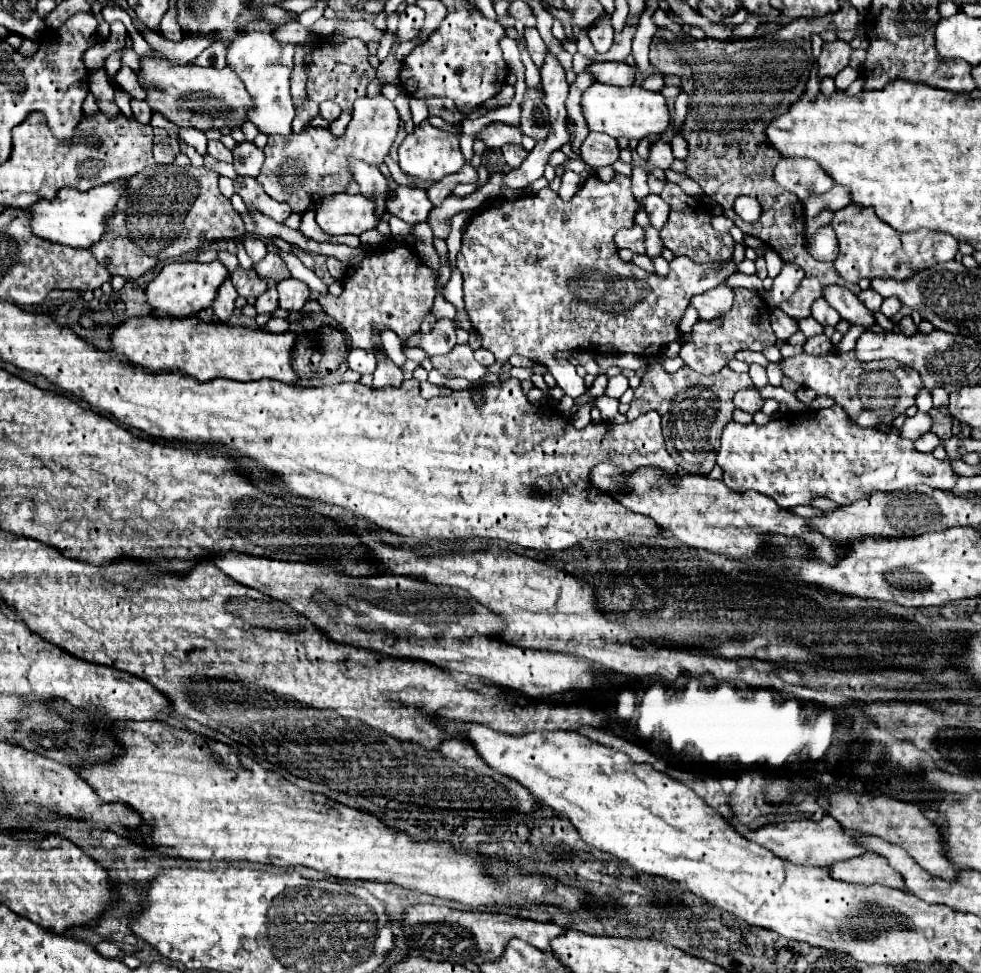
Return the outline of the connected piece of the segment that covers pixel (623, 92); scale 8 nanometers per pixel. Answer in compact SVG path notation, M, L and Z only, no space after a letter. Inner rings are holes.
M593 83L583 93L583 113L585 113L587 125L591 131L601 131L615 139L619 139L619 137L627 137L627 139L655 137L655 135L665 133L665 129L671 121L667 99L661 93L645 91L639 85L615 87L615 85L605 85L605 83Z

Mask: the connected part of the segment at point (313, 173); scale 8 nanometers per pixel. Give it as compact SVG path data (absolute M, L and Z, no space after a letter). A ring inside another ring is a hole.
M383 95L361 97L355 101L353 119L341 137L333 137L327 129L305 127L301 133L291 133L289 137L269 137L263 147L265 163L257 181L263 185L265 193L275 201L285 201L295 213L305 211L309 205L317 203L325 195L343 193L353 179L347 169L347 159L363 159L369 165L381 165L389 155L395 141L401 117L393 101Z

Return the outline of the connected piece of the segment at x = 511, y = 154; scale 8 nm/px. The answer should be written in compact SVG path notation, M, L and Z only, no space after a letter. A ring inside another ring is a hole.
M505 145L505 147L501 147L501 151L511 169L517 169L527 157L527 151L521 145Z

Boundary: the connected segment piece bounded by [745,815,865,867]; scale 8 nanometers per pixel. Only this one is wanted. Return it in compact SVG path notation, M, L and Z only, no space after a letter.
M825 815L821 821L813 819L801 819L801 821L789 821L789 823L777 823L777 825L767 825L757 831L745 833L747 839L753 839L755 843L779 853L779 857L787 857L793 863L801 865L819 865L819 867L829 867L837 861L845 861L857 855L863 855L865 849L841 827L839 821L833 817Z

